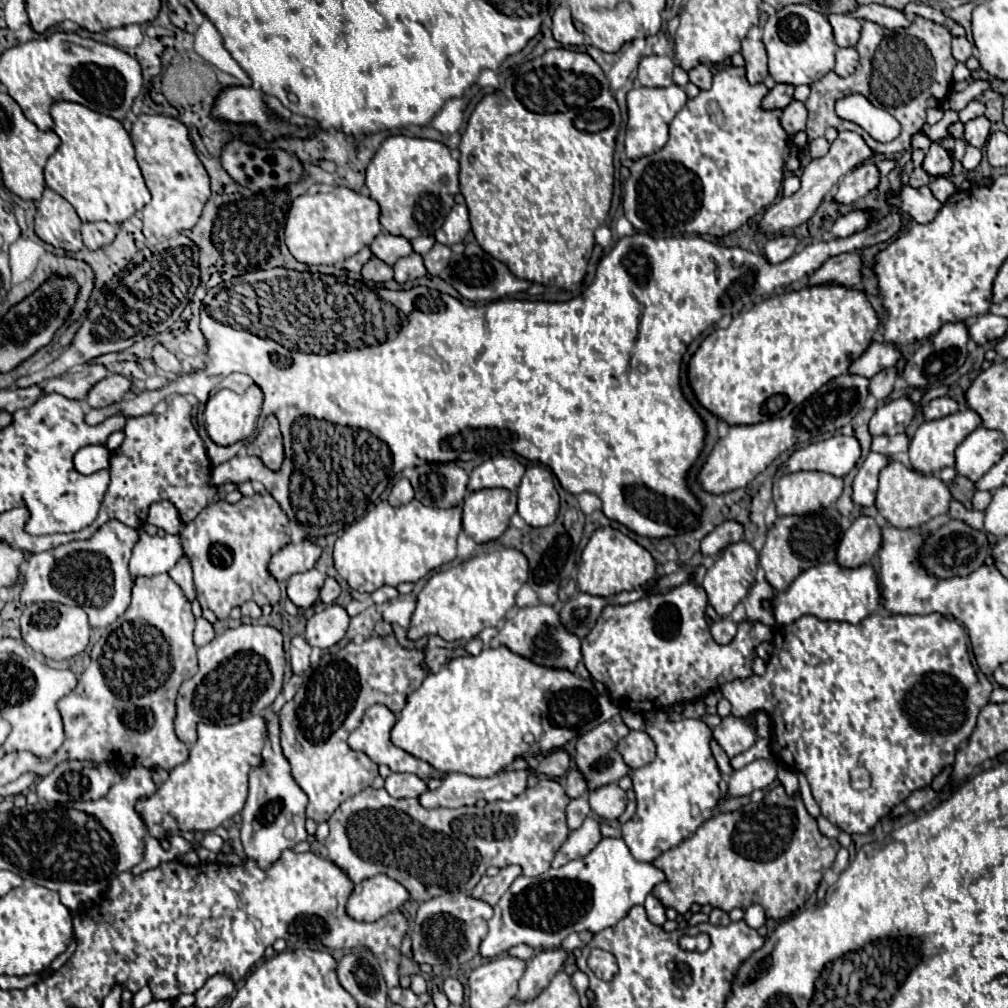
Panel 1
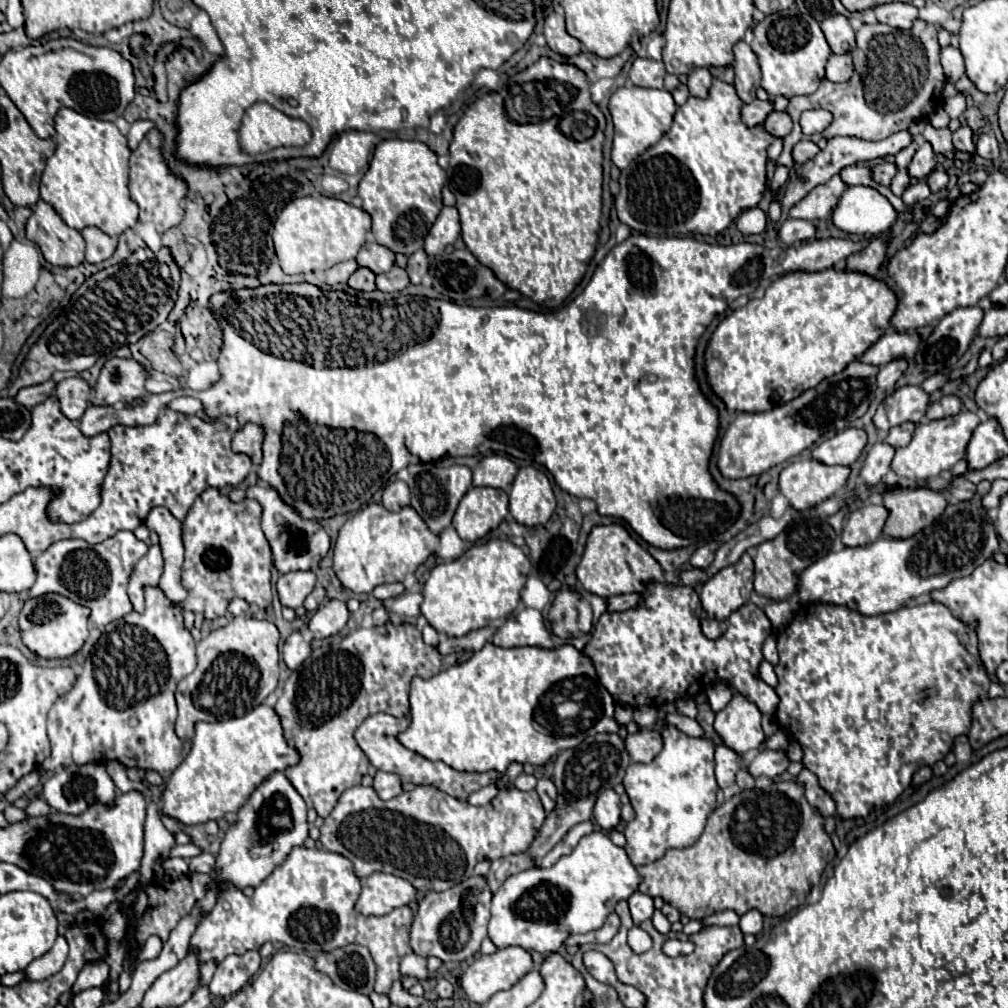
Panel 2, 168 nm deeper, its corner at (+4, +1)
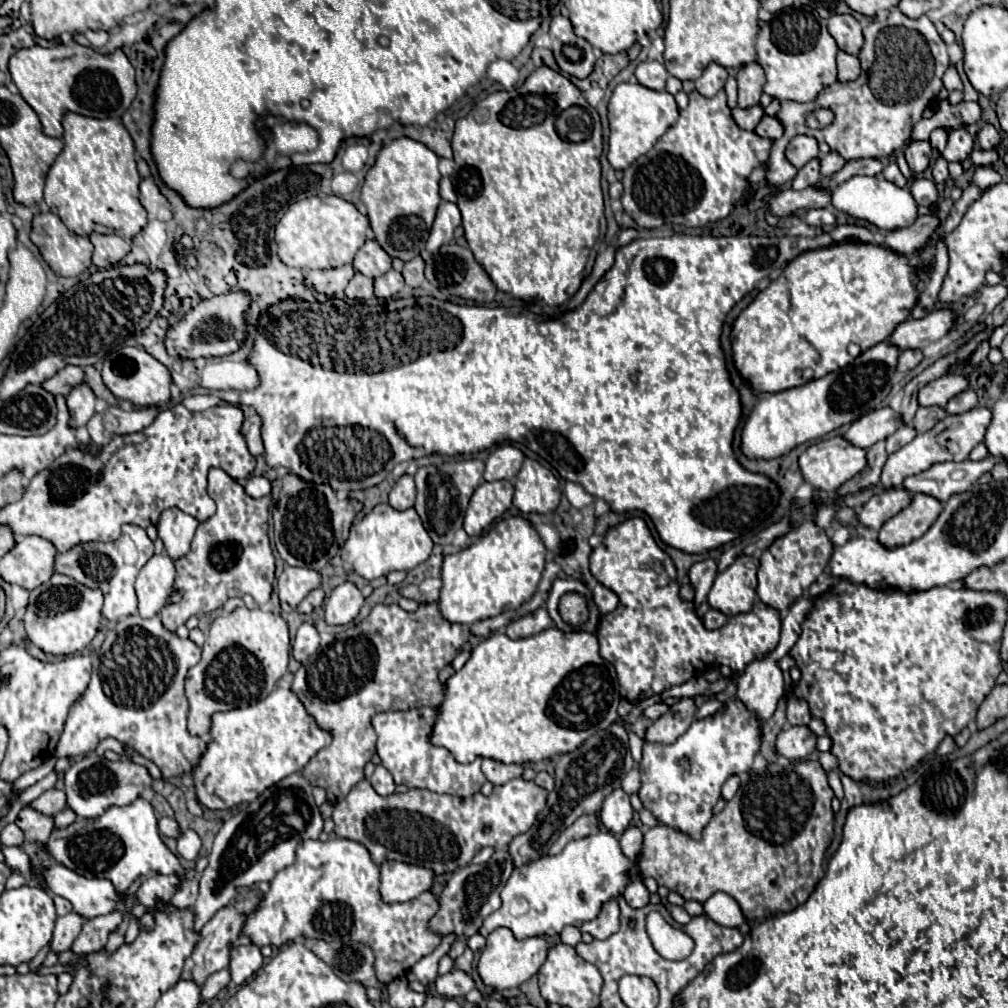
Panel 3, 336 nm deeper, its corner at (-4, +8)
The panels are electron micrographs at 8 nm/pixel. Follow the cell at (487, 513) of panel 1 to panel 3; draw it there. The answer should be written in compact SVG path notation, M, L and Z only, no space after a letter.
M506 480L482 482L470 498L470 506L464 516L464 530L468 536L478 536L480 530L500 518L512 506L512 496L514 486Z

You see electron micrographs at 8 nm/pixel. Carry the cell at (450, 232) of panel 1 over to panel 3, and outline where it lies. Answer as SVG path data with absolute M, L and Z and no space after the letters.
M442 202L438 212L436 212L436 220L434 226L430 230L430 238L426 242L426 250L428 252L438 252L440 246L448 244L454 238L454 230L462 224L462 216L456 204L452 202Z

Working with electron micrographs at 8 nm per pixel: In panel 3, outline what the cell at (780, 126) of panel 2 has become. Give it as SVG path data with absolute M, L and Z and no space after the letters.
M764 116L760 120L760 124L756 126L756 134L760 136L768 136L772 140L778 140L784 134L784 126L776 116Z

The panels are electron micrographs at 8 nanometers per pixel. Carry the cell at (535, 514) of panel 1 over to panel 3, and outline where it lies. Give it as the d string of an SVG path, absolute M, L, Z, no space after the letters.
M524 460L514 488L514 506L524 514L550 514L560 504L562 492L556 476L536 460Z

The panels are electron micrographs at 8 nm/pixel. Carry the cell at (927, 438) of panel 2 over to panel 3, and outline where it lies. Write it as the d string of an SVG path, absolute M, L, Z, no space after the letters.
M976 406L976 408L972 408L964 414L958 414L958 416L946 416L932 430L928 430L924 434L918 434L910 444L902 446L898 452L888 456L888 460L884 464L884 470L882 470L882 476L880 476L880 484L884 488L890 488L890 486L896 488L896 486L900 486L900 482L904 478L920 474L920 472L928 470L932 464L966 460L968 454L972 452L972 448L984 440L984 432L988 428L990 418L992 418L990 410L982 408L982 406Z

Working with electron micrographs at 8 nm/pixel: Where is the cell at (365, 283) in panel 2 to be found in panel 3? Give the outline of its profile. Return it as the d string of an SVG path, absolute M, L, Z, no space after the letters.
M356 272L354 278L350 280L350 284L346 286L346 296L348 298L358 298L358 300L372 298L374 296L374 280Z

